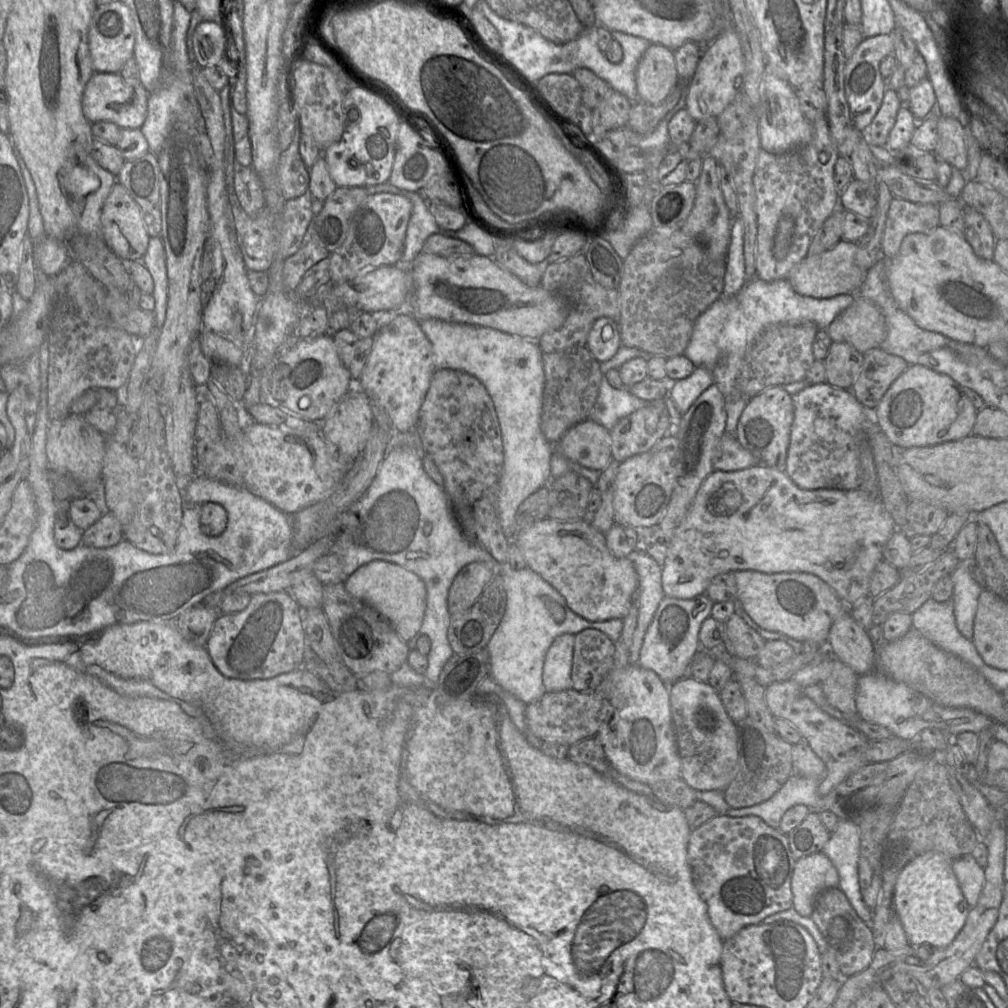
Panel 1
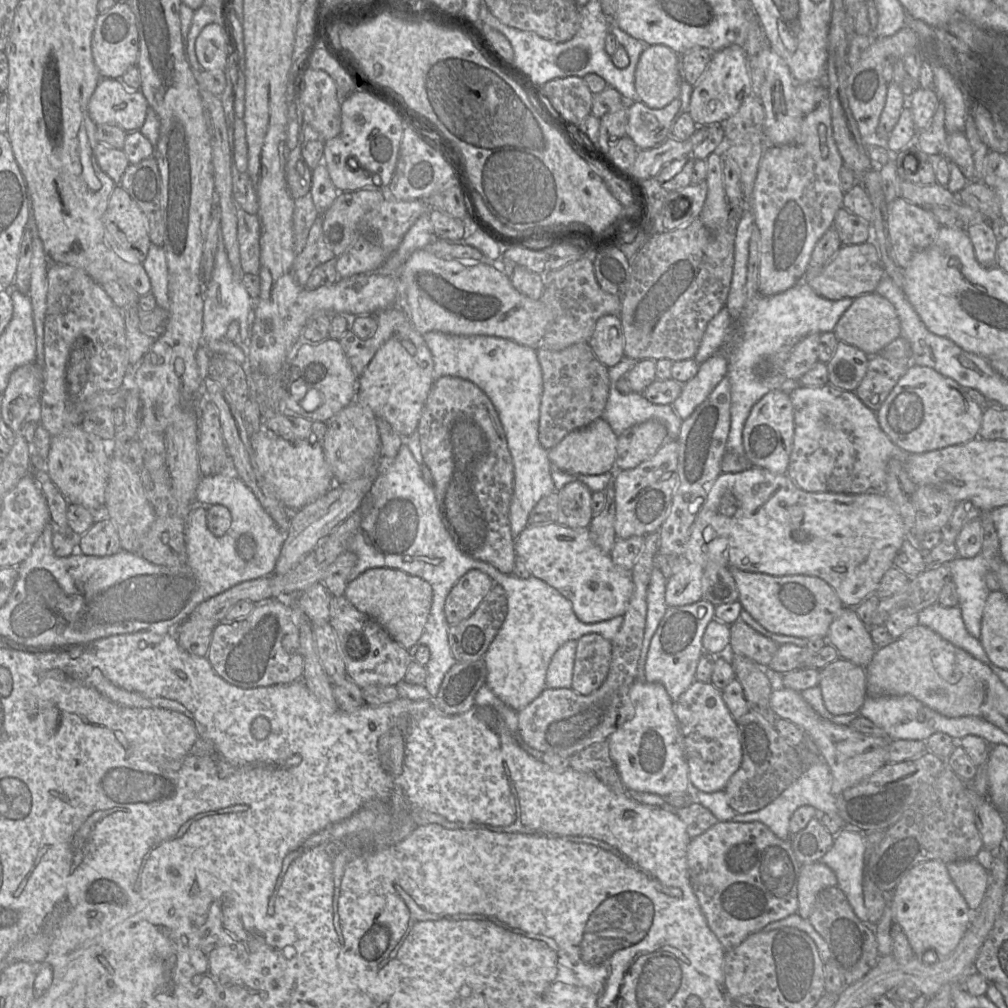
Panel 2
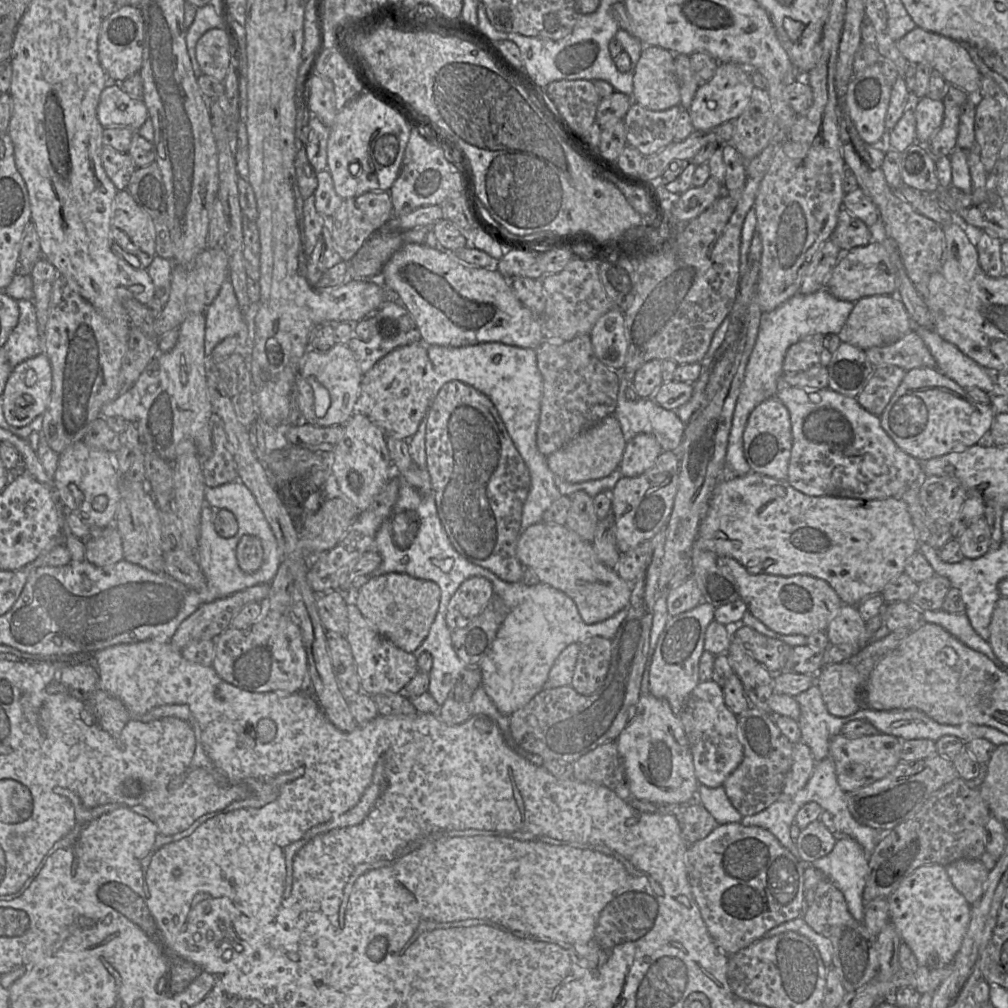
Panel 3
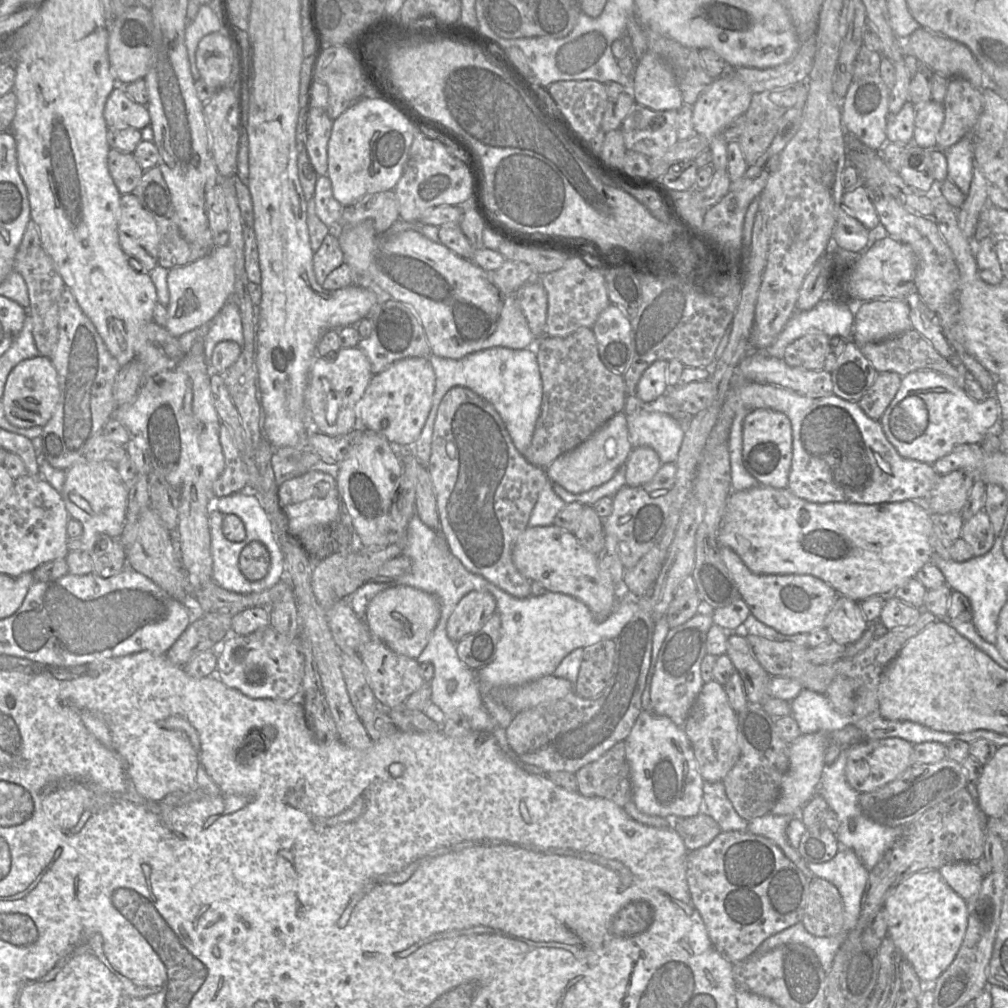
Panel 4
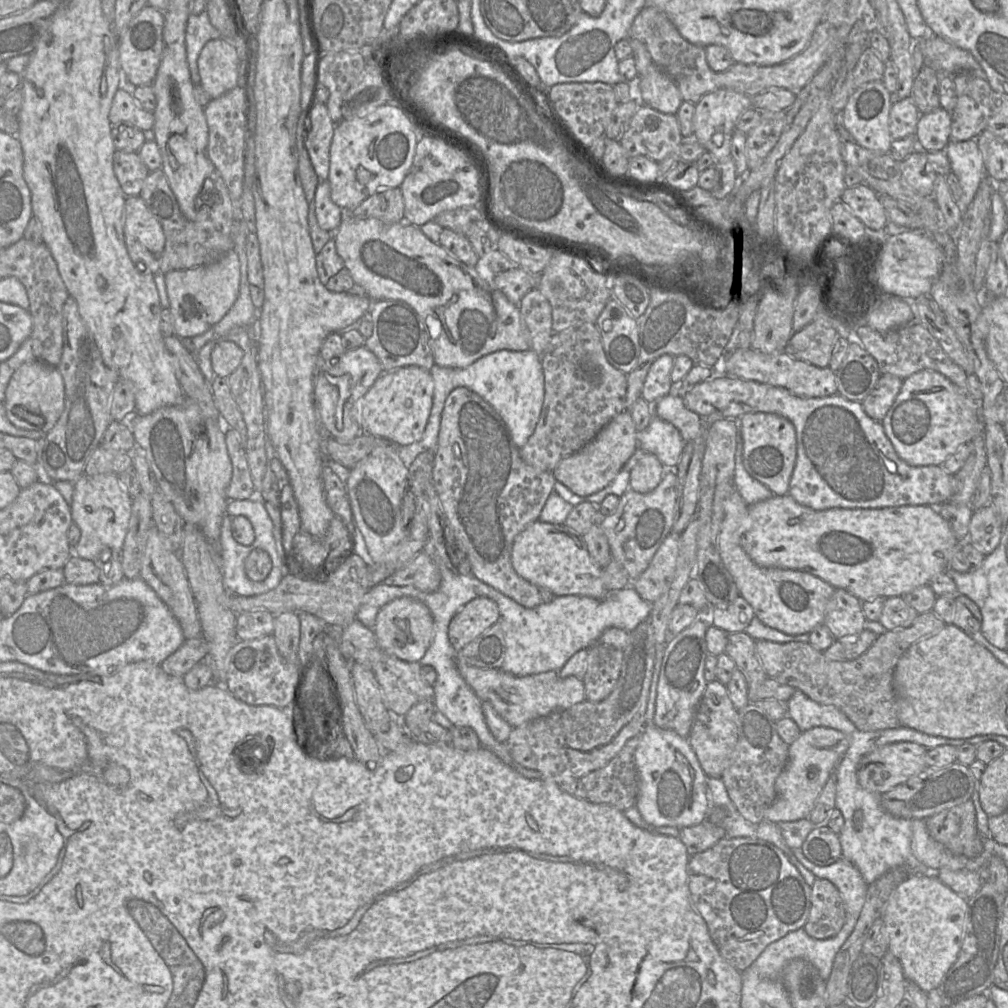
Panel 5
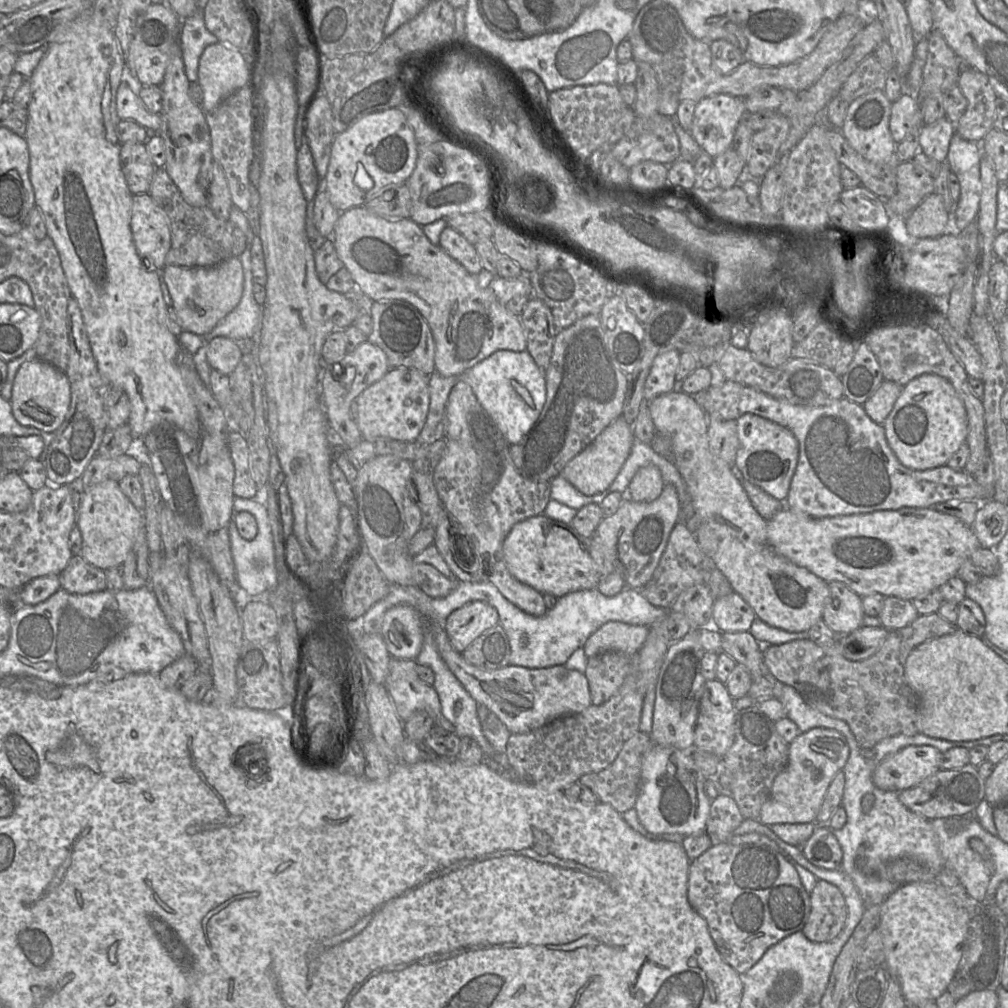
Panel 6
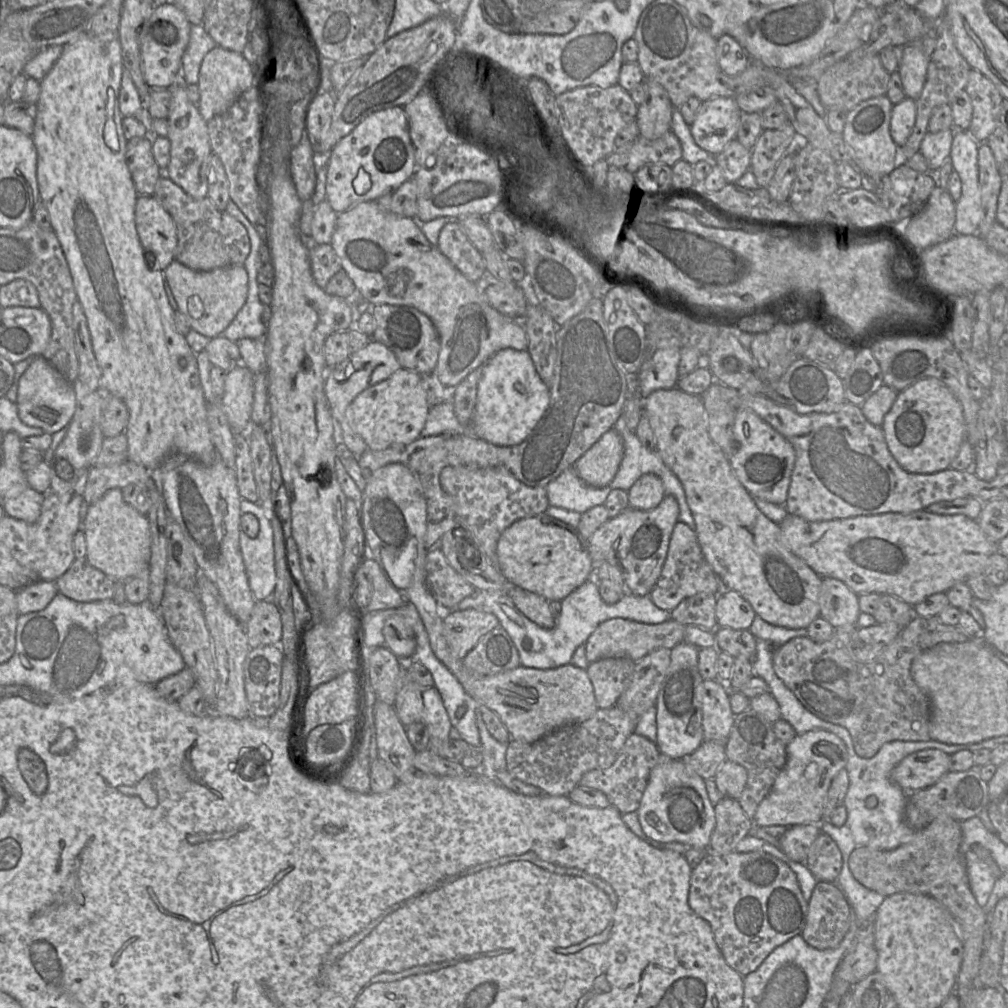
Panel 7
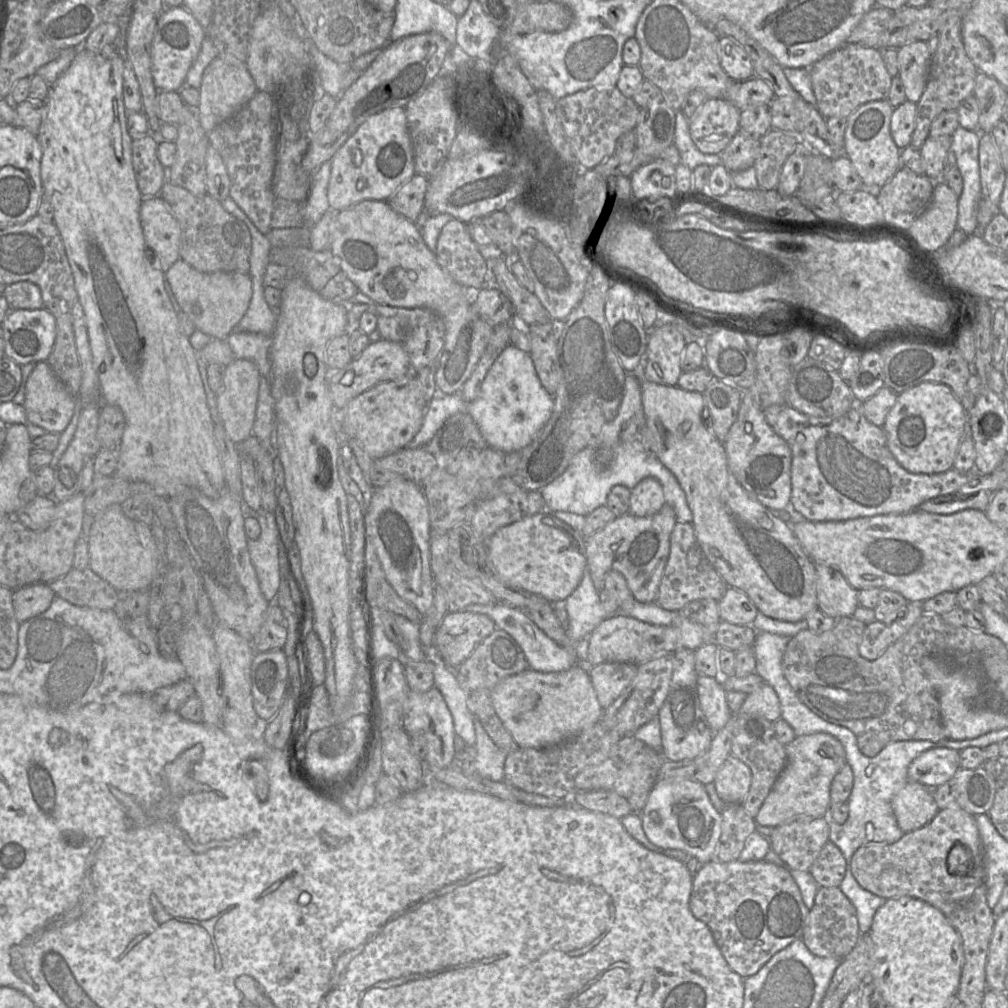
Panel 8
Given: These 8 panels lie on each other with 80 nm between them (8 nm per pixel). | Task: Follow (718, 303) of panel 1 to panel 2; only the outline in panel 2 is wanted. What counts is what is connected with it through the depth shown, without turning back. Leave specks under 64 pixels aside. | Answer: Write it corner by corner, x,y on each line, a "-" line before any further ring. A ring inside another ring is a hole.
801,280
799,282
797,282
794,286
792,286
791,288
787,289
784,292
775,294
775,295
771,295
771,296
763,296
760,294
759,292
759,299
757,300
757,304
755,306
755,310
751,315
745,315
745,311
743,308
743,311
741,313
741,316
739,318
739,320
734,323
731,319
731,316
728,312
728,309
726,307
722,308
720,310
720,312
715,315
708,323
706,330
704,332
704,335
702,337
700,346
694,356
694,360
696,362
698,362
699,364
705,362
707,359
709,359
711,356
713,356
717,351
722,351
728,360
728,367
727,367
727,378
729,380
730,383
730,392
731,392
731,405
730,405
730,418
731,418
731,422
730,422
730,430
729,430
729,435
728,435
728,439
727,439
727,451
734,453
736,455
739,456
744,456
745,452
744,452
744,446
743,446
743,437
742,437
742,433
743,433
743,428
744,428
744,424
746,419
749,416
750,410
753,407
753,405
758,402
765,394
767,394
769,391
774,390
774,389
780,389
781,385
788,380
785,375
783,374
777,374
775,376
767,376
767,377
760,377
758,374
756,374
756,366
758,365
758,363
763,359
763,357
766,357
768,355
774,354
779,350
790,350
794,345
796,345
801,339
803,339
804,337
806,337
807,335
813,334
813,333
823,333
823,332
832,332
835,329
835,326
837,324
837,322
839,321
839,319
841,318
841,316
843,315
843,313
852,305
853,300
855,298
843,298
840,300
829,300
826,299
820,295
818,295
808,284
807,282
805,282
804,280

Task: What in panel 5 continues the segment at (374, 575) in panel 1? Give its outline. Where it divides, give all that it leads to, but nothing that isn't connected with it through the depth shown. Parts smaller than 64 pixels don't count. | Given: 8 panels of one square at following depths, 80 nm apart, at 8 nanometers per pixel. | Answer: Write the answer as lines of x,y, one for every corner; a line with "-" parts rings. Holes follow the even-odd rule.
403,596
388,602
379,610
373,631
384,652
401,660
418,662
430,645
434,620
429,608
423,602

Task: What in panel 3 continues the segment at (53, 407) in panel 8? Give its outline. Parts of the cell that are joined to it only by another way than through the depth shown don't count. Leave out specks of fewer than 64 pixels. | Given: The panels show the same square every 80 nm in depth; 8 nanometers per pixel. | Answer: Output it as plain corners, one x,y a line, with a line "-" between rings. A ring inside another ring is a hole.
41,353
15,366
8,377
2,394
3,415
8,424
24,427
37,416
43,415
49,401
52,388
52,369
48,357

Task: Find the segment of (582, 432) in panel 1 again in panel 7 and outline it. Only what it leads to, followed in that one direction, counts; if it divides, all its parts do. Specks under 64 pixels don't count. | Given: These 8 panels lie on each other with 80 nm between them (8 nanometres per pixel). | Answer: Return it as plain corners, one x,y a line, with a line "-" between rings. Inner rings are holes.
612,427
575,463
577,475
588,485
605,487
614,479
624,456
621,434

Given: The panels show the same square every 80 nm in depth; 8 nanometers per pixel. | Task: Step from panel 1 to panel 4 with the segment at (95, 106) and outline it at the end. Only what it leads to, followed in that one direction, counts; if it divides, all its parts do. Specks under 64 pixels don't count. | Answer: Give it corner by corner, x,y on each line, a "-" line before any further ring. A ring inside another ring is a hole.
117,81
104,107
104,118
109,128
135,128
142,130
150,125
147,106
133,101
125,92
127,84

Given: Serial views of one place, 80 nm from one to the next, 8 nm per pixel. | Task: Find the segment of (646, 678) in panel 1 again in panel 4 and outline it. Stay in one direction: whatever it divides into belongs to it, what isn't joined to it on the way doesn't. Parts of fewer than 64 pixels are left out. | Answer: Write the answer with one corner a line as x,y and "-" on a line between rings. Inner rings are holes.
642,710
624,742
631,772
632,800
640,812
666,818
668,816
691,817
704,811
704,780
698,771
693,749
683,727
677,726
666,716

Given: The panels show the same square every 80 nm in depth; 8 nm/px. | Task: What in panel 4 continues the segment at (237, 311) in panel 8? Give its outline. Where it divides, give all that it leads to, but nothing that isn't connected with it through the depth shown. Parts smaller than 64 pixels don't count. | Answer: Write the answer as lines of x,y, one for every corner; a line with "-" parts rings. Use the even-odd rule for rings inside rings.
229,245
215,246
206,256
169,270
167,323
165,329
175,338
209,325
235,293
236,255

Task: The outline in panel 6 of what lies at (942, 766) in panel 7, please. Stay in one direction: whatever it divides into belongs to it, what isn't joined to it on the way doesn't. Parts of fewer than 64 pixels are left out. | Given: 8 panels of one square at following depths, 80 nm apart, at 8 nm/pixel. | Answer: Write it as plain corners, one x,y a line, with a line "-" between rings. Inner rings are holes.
907,746
879,763
873,783
884,791
909,789
940,770
940,758
941,752
932,746

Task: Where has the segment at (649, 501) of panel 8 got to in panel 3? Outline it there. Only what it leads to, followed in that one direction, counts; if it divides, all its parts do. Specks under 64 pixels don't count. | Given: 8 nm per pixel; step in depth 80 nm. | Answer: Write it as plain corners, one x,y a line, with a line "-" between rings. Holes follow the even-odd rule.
639,433
627,441
618,469
623,476
637,477
654,465
662,451
653,434

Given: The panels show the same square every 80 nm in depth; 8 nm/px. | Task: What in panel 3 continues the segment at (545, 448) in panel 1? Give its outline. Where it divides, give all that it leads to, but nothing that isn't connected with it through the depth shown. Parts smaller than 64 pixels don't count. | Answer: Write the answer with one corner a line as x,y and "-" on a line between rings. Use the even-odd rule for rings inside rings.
485,342
463,347
426,346
427,354
435,370
432,399
435,399
445,383
453,380
464,382
484,393
497,408
516,449
525,461
530,472
531,486
523,506
521,533
529,526
542,522
543,513
561,495
569,497
582,490
594,498
601,492
611,492
623,476
621,471
616,469
604,478
572,484
550,470
547,457
537,447
543,376
538,368
536,349
522,348
501,342

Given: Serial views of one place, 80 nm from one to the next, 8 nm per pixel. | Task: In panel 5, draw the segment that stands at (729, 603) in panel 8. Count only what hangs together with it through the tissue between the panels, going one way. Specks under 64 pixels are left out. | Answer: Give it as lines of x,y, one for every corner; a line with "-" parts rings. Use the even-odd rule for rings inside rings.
739,595
727,608
714,608
713,626
728,634
741,632
745,631
754,616
751,605

